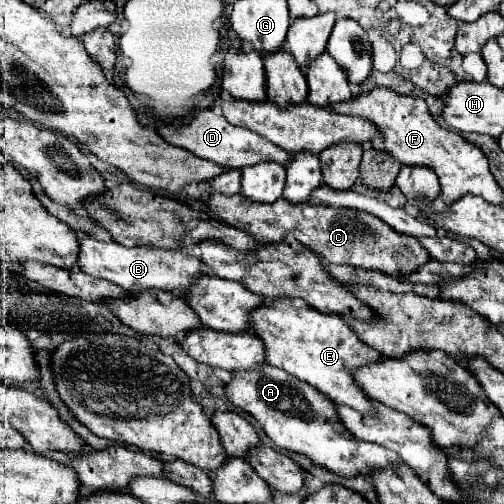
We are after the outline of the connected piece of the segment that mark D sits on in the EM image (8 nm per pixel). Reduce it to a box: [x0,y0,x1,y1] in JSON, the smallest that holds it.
[158,108,294,168]

